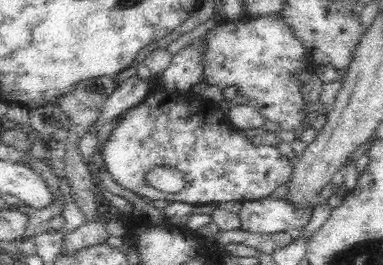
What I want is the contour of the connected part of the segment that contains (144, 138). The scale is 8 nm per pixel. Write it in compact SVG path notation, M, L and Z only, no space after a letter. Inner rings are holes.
M151 85L150 94L146 100L124 110L120 114L120 123L103 144L104 166L108 174L134 194L149 202L166 200L166 202L186 202L193 205L206 205L220 202L238 202L258 200L269 196L278 186L289 181L293 163L282 155L276 147L256 145L244 138L242 130L228 126L222 112L211 100L206 100L191 91L168 92L163 86L156 88ZM173 166L182 172L186 184L180 192L168 194L148 184L147 172L156 167Z

